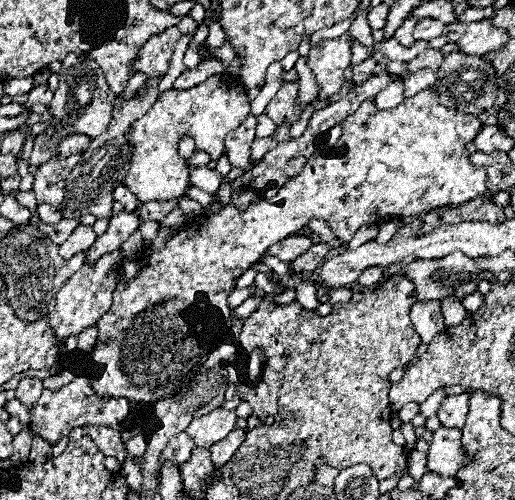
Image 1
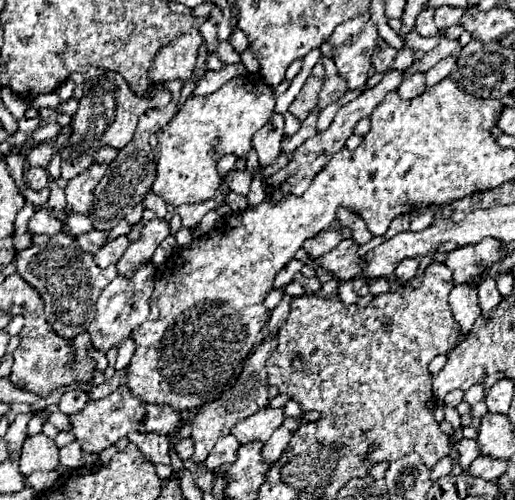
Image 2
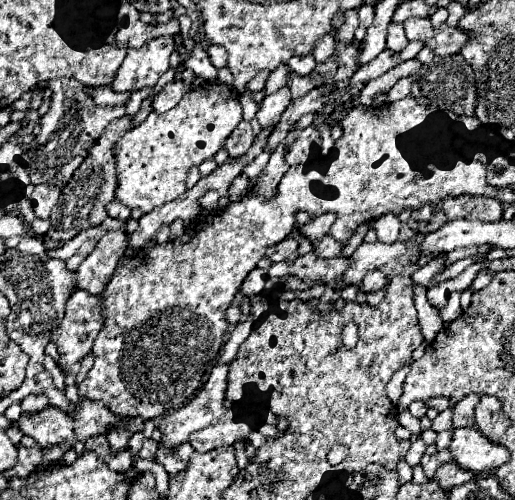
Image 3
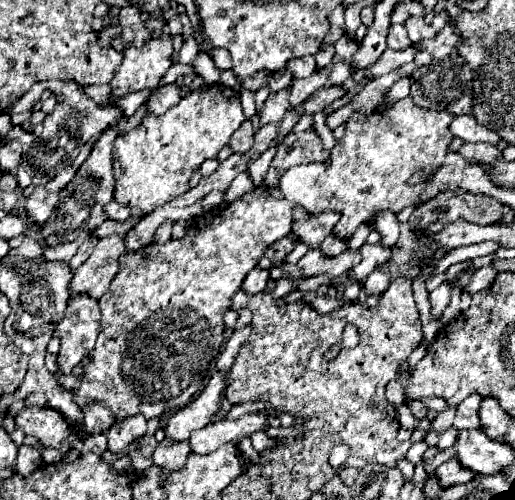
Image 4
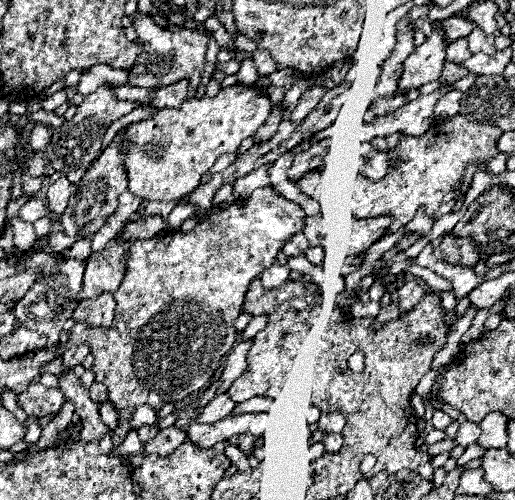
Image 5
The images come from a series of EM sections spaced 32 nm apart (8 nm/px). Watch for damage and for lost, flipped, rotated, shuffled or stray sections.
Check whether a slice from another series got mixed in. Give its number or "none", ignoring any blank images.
none

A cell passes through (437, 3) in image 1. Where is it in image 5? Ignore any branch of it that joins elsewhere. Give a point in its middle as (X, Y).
(458, 27)

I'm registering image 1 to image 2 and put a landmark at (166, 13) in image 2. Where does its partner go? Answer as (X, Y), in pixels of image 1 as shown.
(147, 7)

